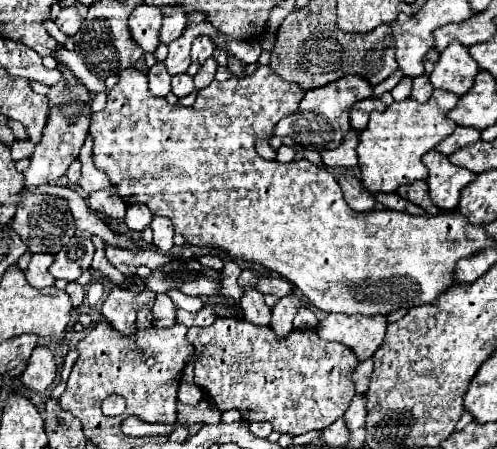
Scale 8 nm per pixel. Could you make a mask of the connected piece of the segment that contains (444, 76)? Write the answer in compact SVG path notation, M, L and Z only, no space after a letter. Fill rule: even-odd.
M453 42L441 52L429 76L429 82L433 84L433 88L449 90L457 96L463 96L473 86L477 72L479 66L471 58L469 48L459 42Z

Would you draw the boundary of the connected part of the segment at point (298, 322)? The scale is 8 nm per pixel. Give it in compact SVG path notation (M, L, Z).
M301 308L293 320L296 330L315 330L317 328L317 316L307 308Z

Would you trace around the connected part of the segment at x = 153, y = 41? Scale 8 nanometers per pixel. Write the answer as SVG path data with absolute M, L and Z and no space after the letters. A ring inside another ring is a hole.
M141 4L133 10L133 14L129 18L129 30L133 34L133 40L145 52L155 52L155 48L159 46L161 22L163 22L163 16L157 6Z

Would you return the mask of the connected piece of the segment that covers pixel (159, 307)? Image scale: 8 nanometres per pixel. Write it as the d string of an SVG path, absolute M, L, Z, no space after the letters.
M157 294L155 306L153 306L153 324L155 326L173 326L177 324L177 306L173 304L173 300L167 294Z

